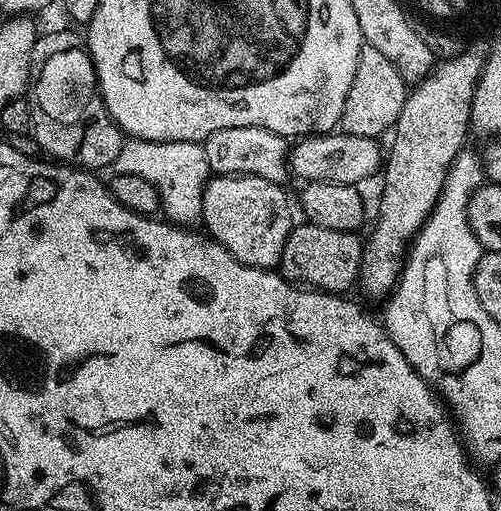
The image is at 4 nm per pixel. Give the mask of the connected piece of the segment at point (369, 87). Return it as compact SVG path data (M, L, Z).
M363 44L356 75L352 79L352 87L348 91L348 99L344 99L344 111L340 129L347 137L381 138L385 129L393 130L398 124L398 117L408 96L408 82L400 75L400 71L376 47Z

